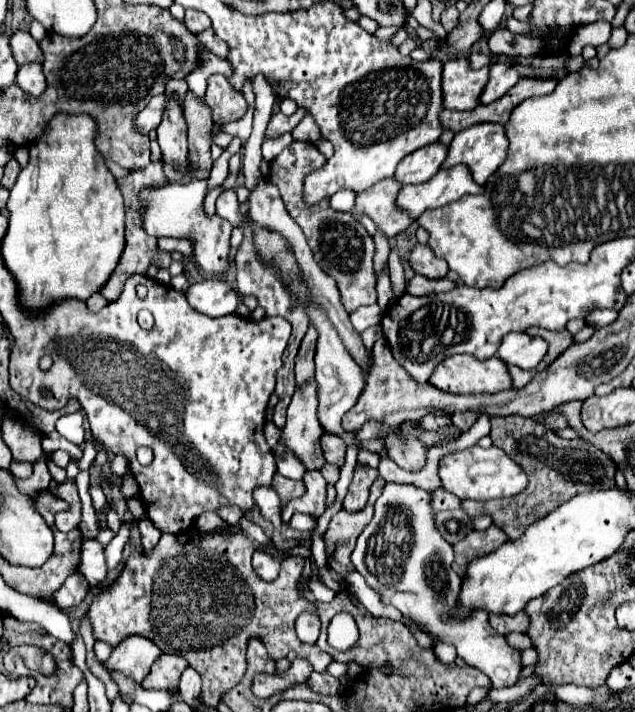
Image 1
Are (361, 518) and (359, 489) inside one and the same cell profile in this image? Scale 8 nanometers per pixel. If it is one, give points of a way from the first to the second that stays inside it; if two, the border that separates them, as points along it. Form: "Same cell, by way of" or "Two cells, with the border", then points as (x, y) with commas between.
Two cells, with the border (343, 509), (348, 512), (357, 512), (361, 511), (361, 509), (364, 509), (369, 498), (370, 487), (378, 479), (378, 476)

